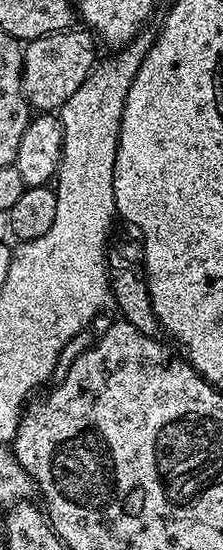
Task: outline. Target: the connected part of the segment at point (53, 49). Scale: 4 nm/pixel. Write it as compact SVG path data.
M66 29L30 39L24 44L25 64L21 70L21 88L29 101L30 108L37 113L57 113L61 106L83 85L98 62L98 40L88 29Z

